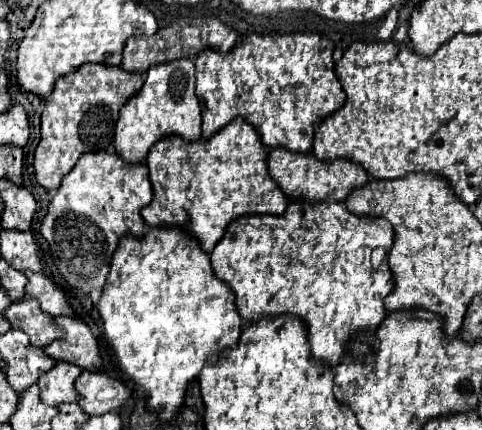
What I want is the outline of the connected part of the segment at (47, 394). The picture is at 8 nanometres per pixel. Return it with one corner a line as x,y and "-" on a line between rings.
56,362
56,366
38,378
40,400
48,406
58,406
64,402
76,402
78,392
74,390
74,380
80,376
80,368
70,362

